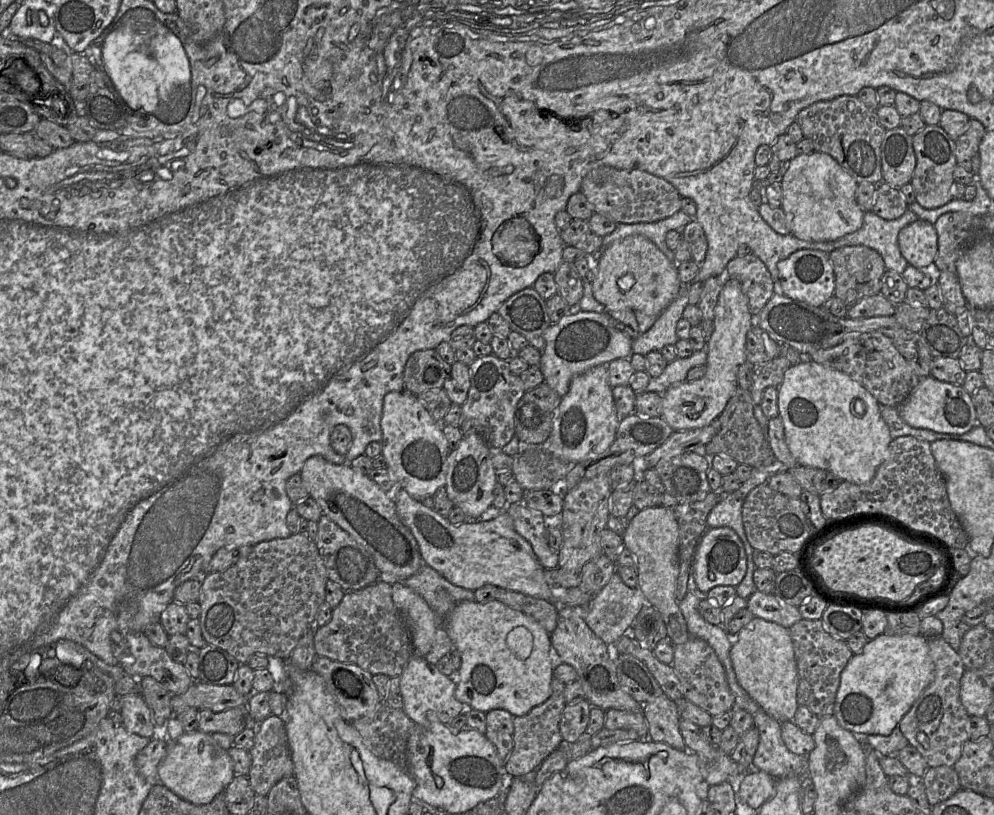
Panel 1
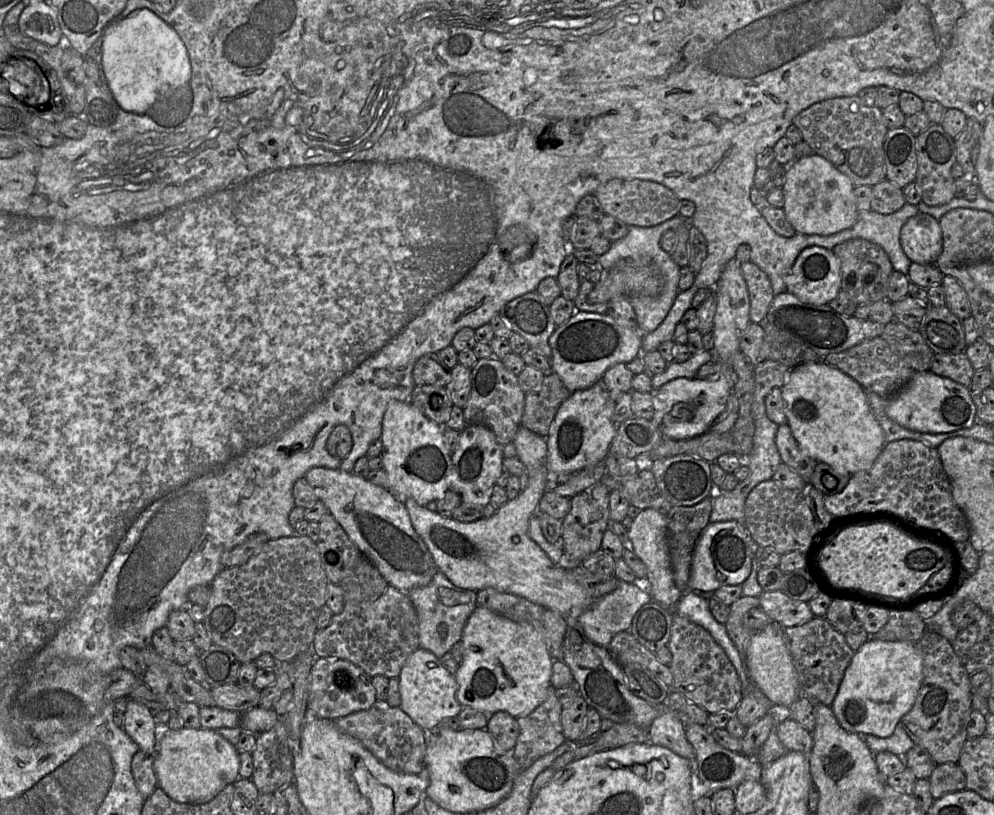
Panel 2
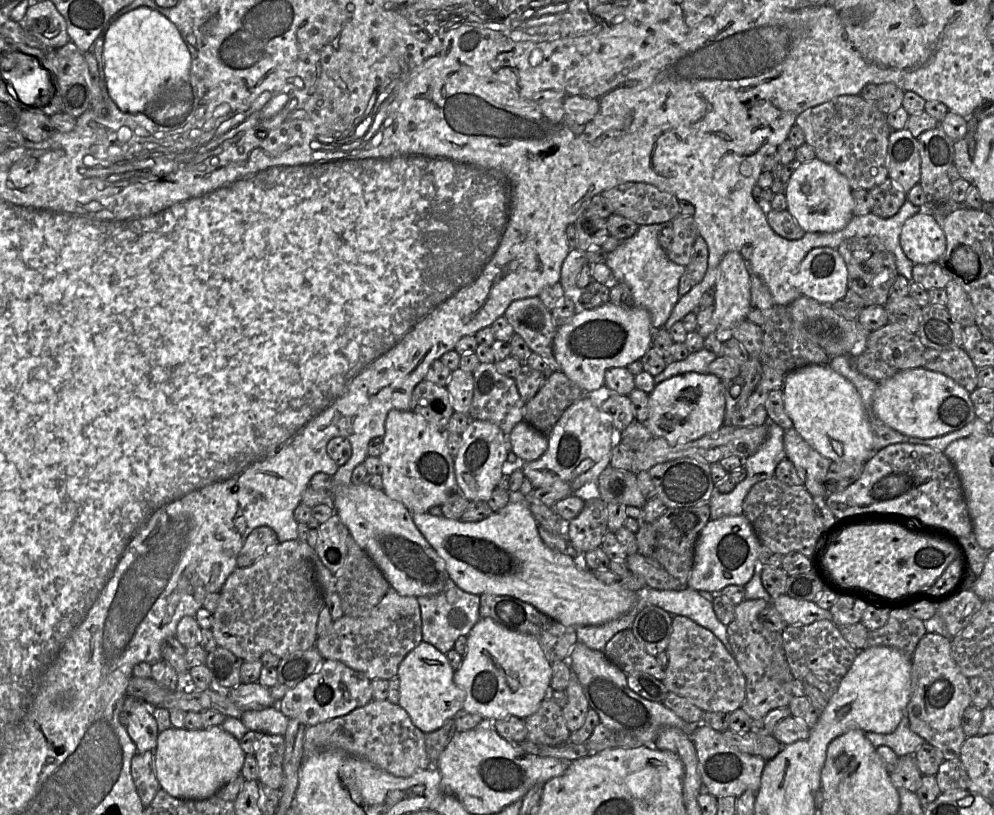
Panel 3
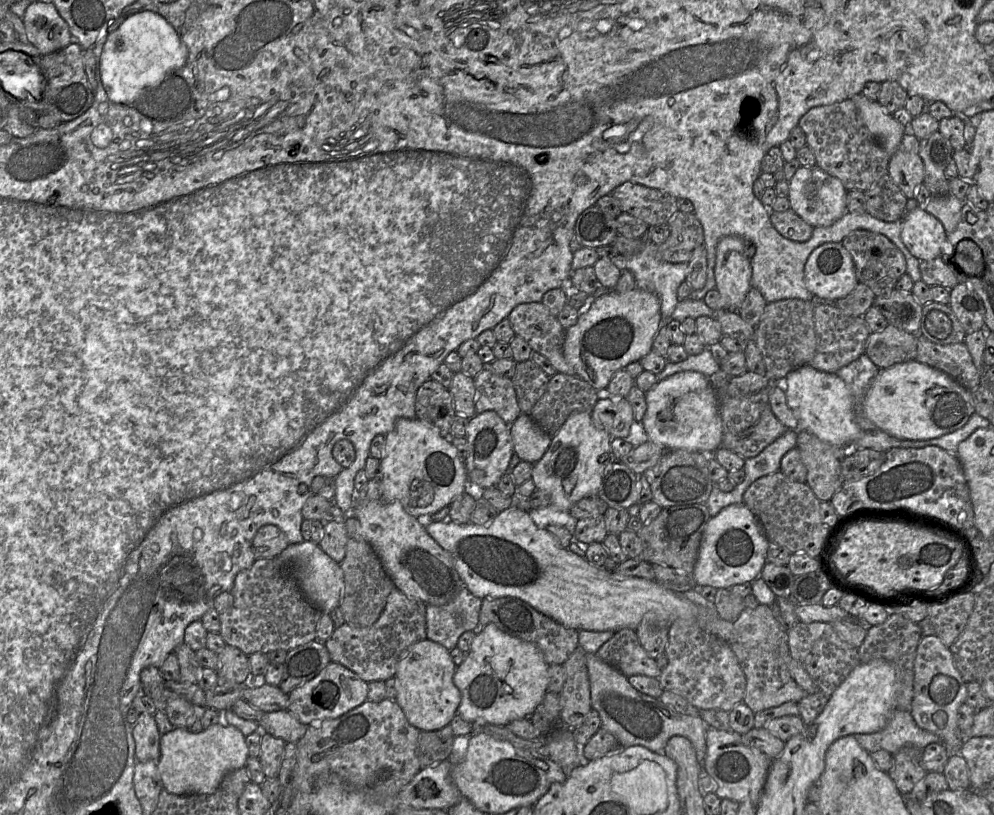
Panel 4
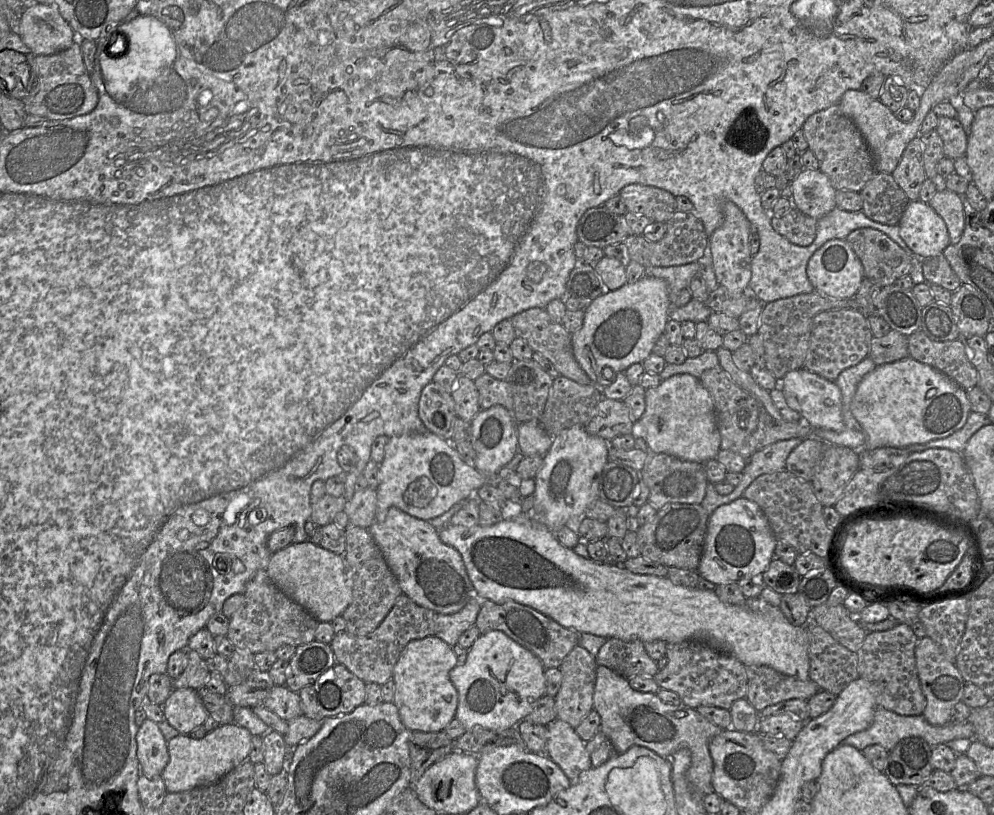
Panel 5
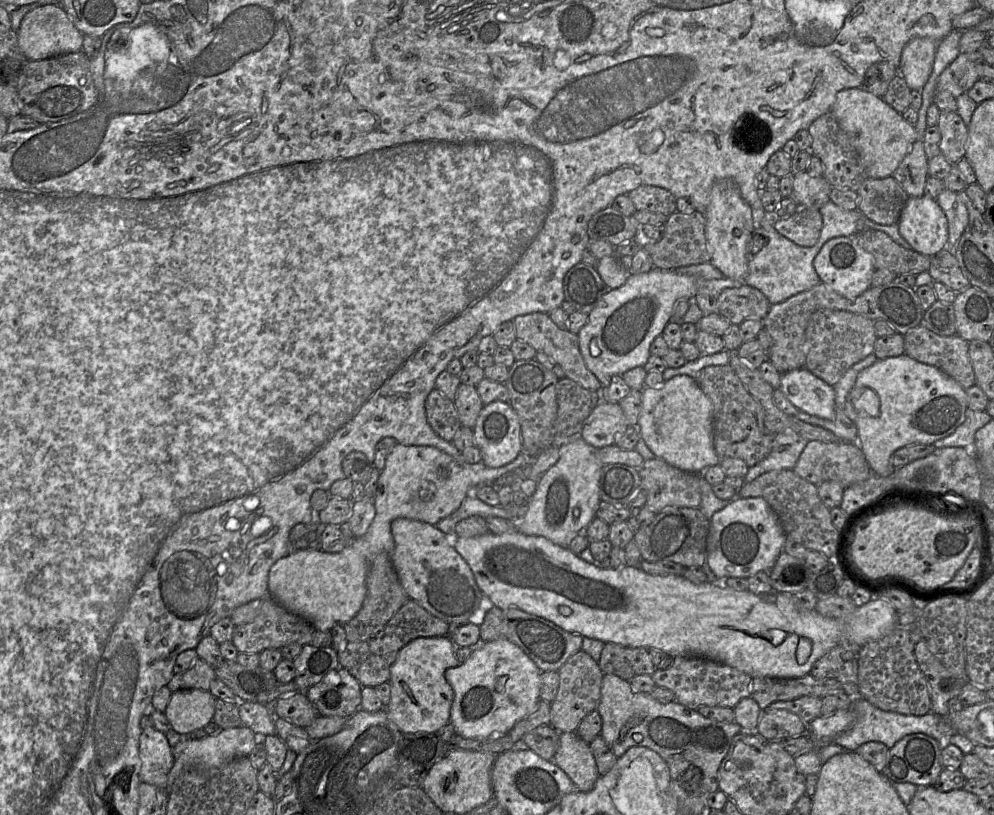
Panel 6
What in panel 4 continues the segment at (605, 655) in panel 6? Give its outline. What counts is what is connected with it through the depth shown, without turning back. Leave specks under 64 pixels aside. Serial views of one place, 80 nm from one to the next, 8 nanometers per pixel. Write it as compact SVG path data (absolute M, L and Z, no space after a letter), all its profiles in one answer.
M629 628L616 632L596 655L626 677L646 675L658 678L662 671L642 647L635 630Z

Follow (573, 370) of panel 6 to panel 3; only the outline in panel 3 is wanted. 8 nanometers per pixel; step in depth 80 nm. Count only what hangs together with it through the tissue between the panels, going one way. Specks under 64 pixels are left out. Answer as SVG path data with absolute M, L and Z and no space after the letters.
M539 296L514 300L503 316L532 352L539 354L547 361L553 371L561 370L553 353L553 340L557 326L551 312Z

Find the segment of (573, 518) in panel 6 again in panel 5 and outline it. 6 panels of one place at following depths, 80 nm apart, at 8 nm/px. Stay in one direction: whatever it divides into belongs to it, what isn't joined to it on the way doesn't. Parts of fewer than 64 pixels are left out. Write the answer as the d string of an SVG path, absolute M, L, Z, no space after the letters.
M574 425L553 436L553 443L544 455L541 469L534 478L534 507L526 514L530 519L557 531L573 516L584 517L591 503L599 499L601 476L608 460L609 442L587 433L583 425Z

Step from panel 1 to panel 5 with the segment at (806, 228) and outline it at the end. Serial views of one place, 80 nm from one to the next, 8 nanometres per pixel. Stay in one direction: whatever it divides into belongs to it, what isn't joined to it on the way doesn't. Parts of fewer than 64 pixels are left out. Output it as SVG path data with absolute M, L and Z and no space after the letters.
M803 169L791 182L794 208L817 220L836 207L836 189L818 170Z

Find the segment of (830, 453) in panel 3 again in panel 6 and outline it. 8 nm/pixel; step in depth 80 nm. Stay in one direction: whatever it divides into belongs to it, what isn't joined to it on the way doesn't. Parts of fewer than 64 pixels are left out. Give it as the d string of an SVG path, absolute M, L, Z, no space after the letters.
M805 367L781 374L779 389L799 411L834 421L834 388Z

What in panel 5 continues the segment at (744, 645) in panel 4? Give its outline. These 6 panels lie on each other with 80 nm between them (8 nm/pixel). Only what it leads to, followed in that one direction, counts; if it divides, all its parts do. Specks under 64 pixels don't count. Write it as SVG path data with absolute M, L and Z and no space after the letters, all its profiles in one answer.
M746 665L745 671L748 683L745 698L757 712L782 701L808 700L821 690L812 680L802 681L769 666Z

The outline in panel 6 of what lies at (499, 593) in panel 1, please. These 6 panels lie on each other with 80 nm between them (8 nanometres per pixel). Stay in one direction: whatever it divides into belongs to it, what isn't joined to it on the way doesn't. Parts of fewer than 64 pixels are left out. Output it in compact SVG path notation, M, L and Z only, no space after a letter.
M490 607L479 625L480 638L485 642L507 639L519 646L542 671L559 671L567 660L582 649L582 637L560 628L553 622L519 608Z

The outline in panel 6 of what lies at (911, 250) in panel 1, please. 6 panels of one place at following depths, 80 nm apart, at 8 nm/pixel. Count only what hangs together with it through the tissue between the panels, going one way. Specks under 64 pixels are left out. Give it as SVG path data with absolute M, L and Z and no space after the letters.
M925 195L909 197L901 212L898 229L911 248L920 254L932 257L946 249L948 221L935 199Z

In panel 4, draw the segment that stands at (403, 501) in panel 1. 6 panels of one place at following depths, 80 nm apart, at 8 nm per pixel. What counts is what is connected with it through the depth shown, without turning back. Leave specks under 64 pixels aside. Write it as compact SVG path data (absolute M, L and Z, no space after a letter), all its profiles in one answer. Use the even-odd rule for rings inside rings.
M521 415L511 424L510 434L514 453L521 461L535 464L546 453L552 436L544 432L528 415ZM514 506L499 512L491 523L485 525L458 524L450 520L423 523L428 534L452 556L463 585L480 599L516 597L564 627L578 631L618 632L624 628L635 630L643 616L652 611L669 623L677 619L695 621L706 632L733 643L733 622L719 617L714 603L710 607L701 607L681 594L664 588L655 580L624 577L604 567L594 566L584 557L563 548L553 535L533 521L528 512Z

